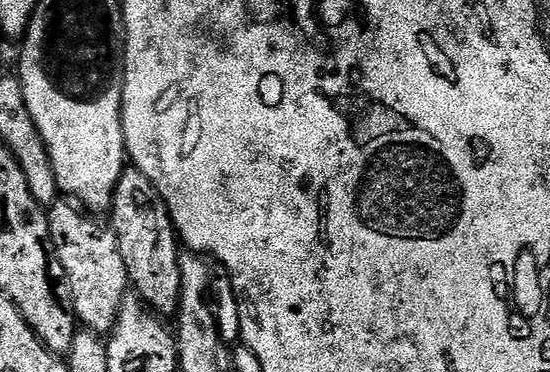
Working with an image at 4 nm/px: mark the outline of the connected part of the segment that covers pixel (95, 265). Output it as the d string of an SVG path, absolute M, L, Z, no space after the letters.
M59 199L50 204L49 218L51 220L51 236L55 242L55 252L63 266L65 283L71 286L71 303L73 314L86 330L98 333L100 336L110 336L115 329L115 322L123 304L123 298L129 294L129 280L125 261L121 257L121 249L117 245L117 237L110 226L98 223L98 218L84 213L78 206L72 205L68 200Z

